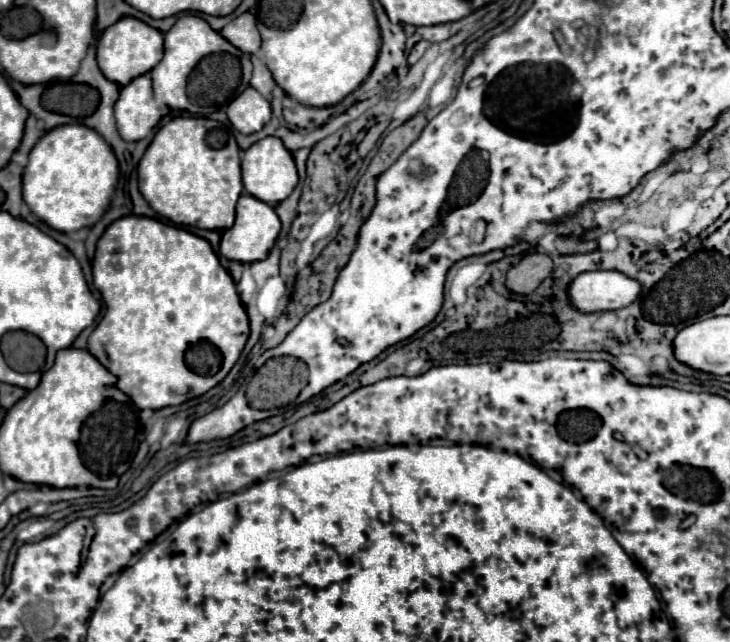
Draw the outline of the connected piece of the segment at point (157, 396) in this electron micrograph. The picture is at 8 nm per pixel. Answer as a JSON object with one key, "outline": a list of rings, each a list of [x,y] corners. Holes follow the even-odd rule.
{"outline":[[[138,215],[120,217],[106,231],[96,245],[92,261],[94,285],[102,293],[106,313],[88,337],[88,351],[118,377],[116,387],[120,387],[120,391],[124,391],[140,409],[180,405],[218,385],[238,361],[240,351],[248,341],[250,327],[234,281],[220,265],[210,243],[184,229]],[[202,339],[214,343],[218,351],[222,351],[222,369],[214,375],[198,375],[186,365],[184,355],[188,347]]]}

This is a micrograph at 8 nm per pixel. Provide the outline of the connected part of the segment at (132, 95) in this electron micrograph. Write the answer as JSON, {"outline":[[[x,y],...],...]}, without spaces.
{"outline":[[[140,75],[140,79],[134,79],[120,89],[120,99],[114,107],[120,137],[124,141],[144,139],[160,123],[160,119],[168,115],[168,111],[168,105],[156,103],[150,75]]]}

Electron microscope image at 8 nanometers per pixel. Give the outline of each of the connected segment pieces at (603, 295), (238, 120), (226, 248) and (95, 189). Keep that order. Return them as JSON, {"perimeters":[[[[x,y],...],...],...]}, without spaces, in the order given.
{"perimeters":[[[[586,271],[580,273],[568,289],[576,309],[596,313],[614,311],[638,299],[642,283],[622,271]]],[[[248,87],[228,105],[226,113],[236,131],[252,135],[270,121],[270,103],[256,89]]],[[[242,195],[236,205],[236,223],[232,229],[224,231],[222,241],[220,241],[220,253],[230,259],[230,261],[240,261],[240,263],[254,263],[262,261],[268,257],[270,249],[276,243],[276,237],[280,233],[280,219],[274,211],[272,205],[252,197],[252,195]]],[[[80,123],[48,131],[30,151],[22,175],[24,201],[34,215],[56,231],[78,231],[100,221],[118,183],[118,161],[112,147],[90,127]]]]}

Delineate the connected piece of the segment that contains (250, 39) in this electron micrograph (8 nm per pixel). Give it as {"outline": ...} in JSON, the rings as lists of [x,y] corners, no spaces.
{"outline":[[[242,13],[234,21],[230,21],[220,31],[220,35],[246,55],[254,55],[260,49],[260,33],[256,27],[256,17],[252,13]]]}

